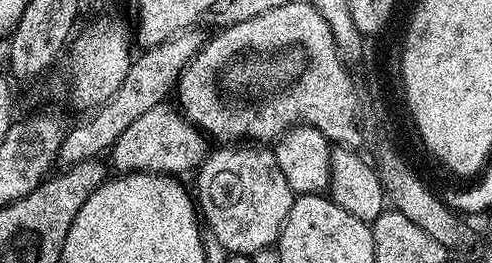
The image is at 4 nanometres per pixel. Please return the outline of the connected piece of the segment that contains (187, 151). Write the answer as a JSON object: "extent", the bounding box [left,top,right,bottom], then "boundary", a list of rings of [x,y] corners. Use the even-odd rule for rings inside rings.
{"extent":[109,101,209,177],"boundary":[[[164,101],[154,106],[153,119],[159,123],[151,123],[148,117],[137,117],[136,121],[121,133],[109,152],[109,158],[116,172],[166,174],[179,177],[182,176],[181,173],[198,170],[209,153],[208,138],[204,132],[183,118],[172,104],[171,106],[169,104],[170,102]]]}

